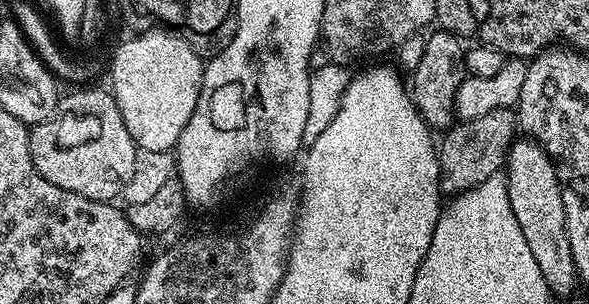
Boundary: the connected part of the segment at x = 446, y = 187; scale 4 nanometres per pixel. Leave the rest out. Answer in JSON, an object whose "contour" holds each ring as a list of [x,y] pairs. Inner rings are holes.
{"contour":[[[510,107],[493,109],[493,113],[485,113],[485,117],[456,122],[442,136],[443,143],[441,139],[437,147],[440,192],[444,196],[454,197],[481,185],[481,181],[489,181],[489,177],[500,174],[507,161],[507,150],[516,138],[517,115]]]}

